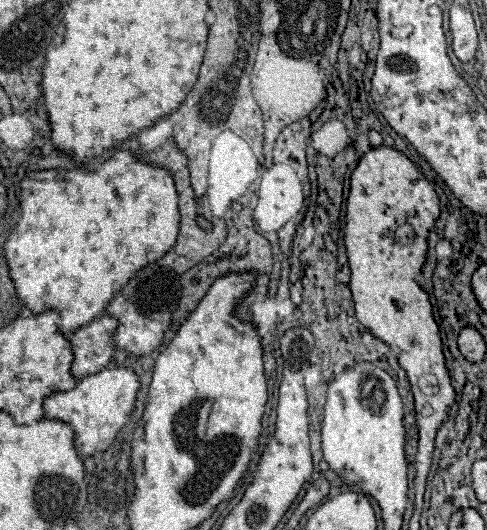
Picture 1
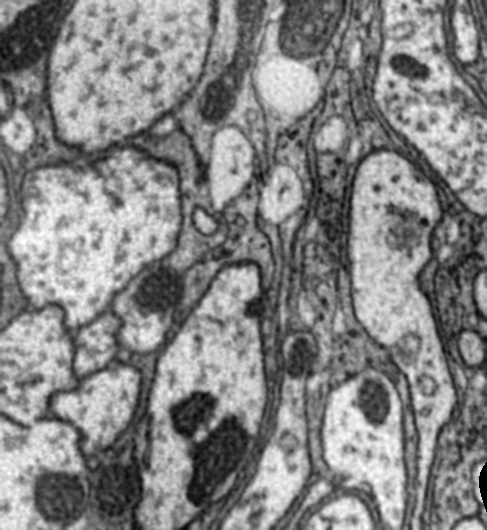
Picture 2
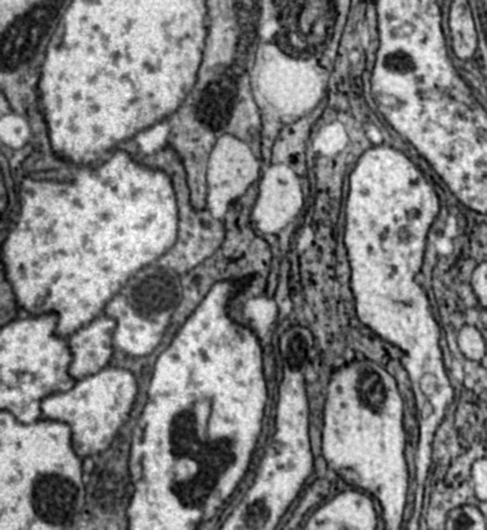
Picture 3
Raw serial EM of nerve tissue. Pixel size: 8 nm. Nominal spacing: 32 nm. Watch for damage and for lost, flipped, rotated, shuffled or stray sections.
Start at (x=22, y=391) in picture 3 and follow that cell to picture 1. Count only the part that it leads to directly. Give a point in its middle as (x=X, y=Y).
(x=29, y=359)

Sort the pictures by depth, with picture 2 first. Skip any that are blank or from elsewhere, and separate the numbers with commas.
2, 1, 3

